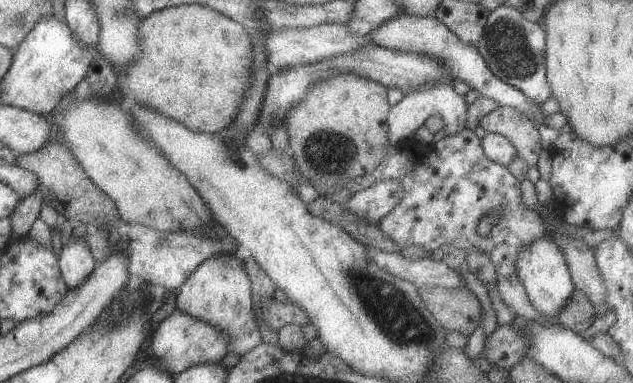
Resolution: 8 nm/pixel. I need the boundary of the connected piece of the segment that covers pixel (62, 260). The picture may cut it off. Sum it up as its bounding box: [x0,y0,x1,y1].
[58,237,96,289]

